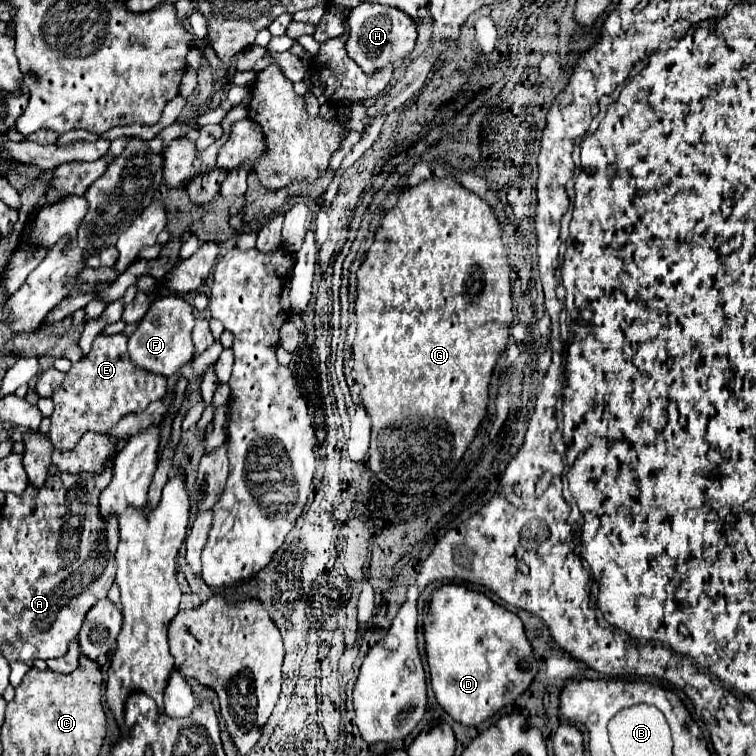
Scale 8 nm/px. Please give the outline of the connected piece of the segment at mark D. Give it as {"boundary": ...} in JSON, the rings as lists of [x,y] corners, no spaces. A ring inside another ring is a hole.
{"boundary":[[[448,583],[432,591],[428,613],[424,615],[426,657],[430,667],[430,683],[438,705],[462,725],[480,725],[498,709],[512,703],[528,689],[538,673],[538,663],[524,635],[522,621],[508,609],[496,605],[480,591],[470,591],[464,585]]]}

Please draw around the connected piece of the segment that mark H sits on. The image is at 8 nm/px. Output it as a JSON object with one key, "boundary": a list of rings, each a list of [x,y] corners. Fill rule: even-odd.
{"boundary":[[[364,1],[350,11],[350,39],[346,43],[348,55],[364,69],[364,73],[372,73],[386,63],[396,63],[410,55],[416,43],[418,25],[406,17],[404,11],[392,9],[388,5]]]}

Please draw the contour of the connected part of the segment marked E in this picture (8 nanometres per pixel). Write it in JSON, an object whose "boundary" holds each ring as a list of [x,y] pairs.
{"boundary":[[[98,335],[88,357],[80,359],[66,373],[64,383],[54,391],[54,413],[50,425],[50,441],[56,449],[72,449],[86,431],[108,433],[120,417],[144,411],[152,401],[166,393],[166,377],[138,369],[126,351],[126,335]]]}

